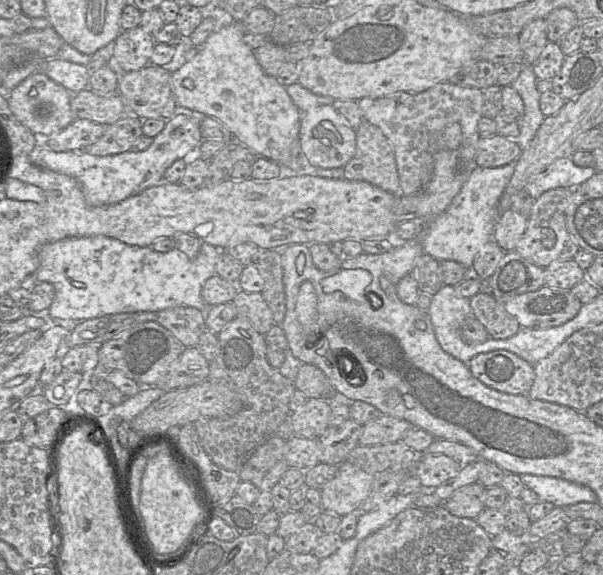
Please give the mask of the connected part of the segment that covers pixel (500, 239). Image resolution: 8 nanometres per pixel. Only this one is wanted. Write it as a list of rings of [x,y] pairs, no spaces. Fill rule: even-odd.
[[[507,210],[501,213],[494,225],[492,239],[505,252],[515,249],[527,227],[528,218]]]

